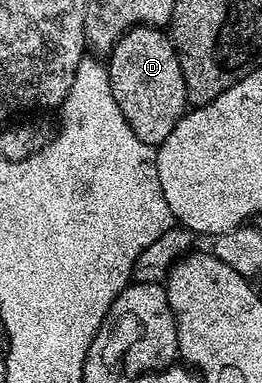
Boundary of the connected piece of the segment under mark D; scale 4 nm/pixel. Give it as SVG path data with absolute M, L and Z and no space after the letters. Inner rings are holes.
M148 24L130 28L108 54L108 67L112 98L116 98L120 114L132 126L132 134L145 144L165 145L168 134L172 134L188 108L180 58L169 35L161 27Z

